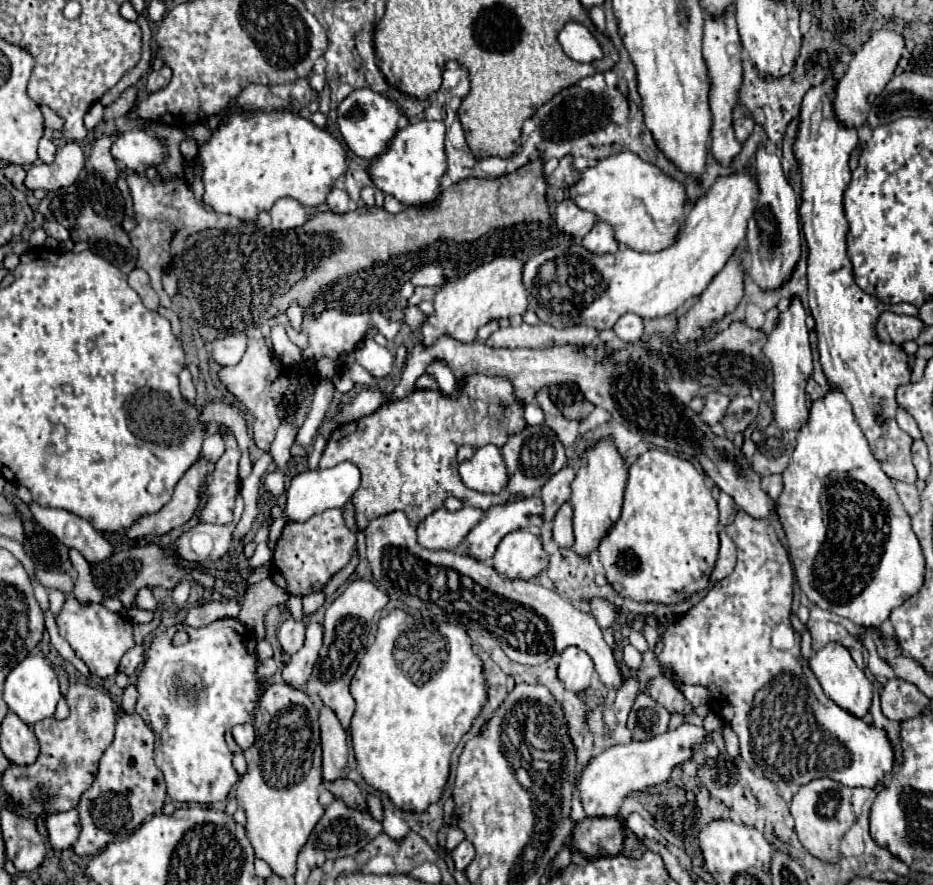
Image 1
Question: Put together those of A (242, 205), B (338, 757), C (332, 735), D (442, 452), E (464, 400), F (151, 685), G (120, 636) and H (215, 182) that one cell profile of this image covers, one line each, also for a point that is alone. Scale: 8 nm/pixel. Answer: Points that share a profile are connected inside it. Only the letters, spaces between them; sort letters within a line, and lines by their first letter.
A H
B C
D E
F
G

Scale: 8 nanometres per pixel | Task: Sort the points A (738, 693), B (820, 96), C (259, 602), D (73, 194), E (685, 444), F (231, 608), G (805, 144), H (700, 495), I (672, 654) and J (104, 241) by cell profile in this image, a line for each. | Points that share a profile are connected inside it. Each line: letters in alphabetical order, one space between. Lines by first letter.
A I
B G
C
D J
E
F
H

